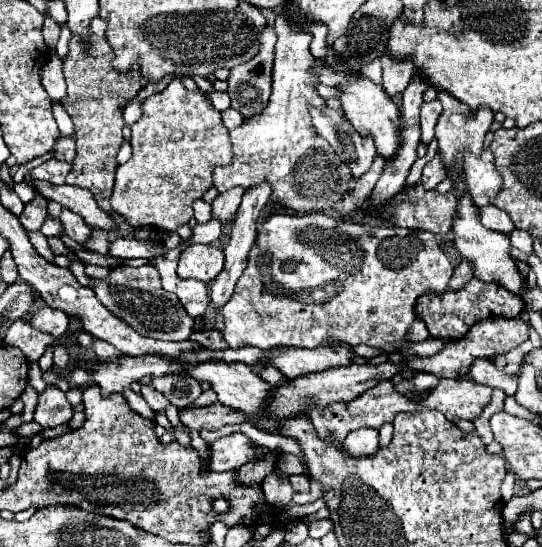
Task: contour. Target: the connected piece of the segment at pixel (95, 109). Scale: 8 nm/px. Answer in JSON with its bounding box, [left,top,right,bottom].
[60,17,142,255]

